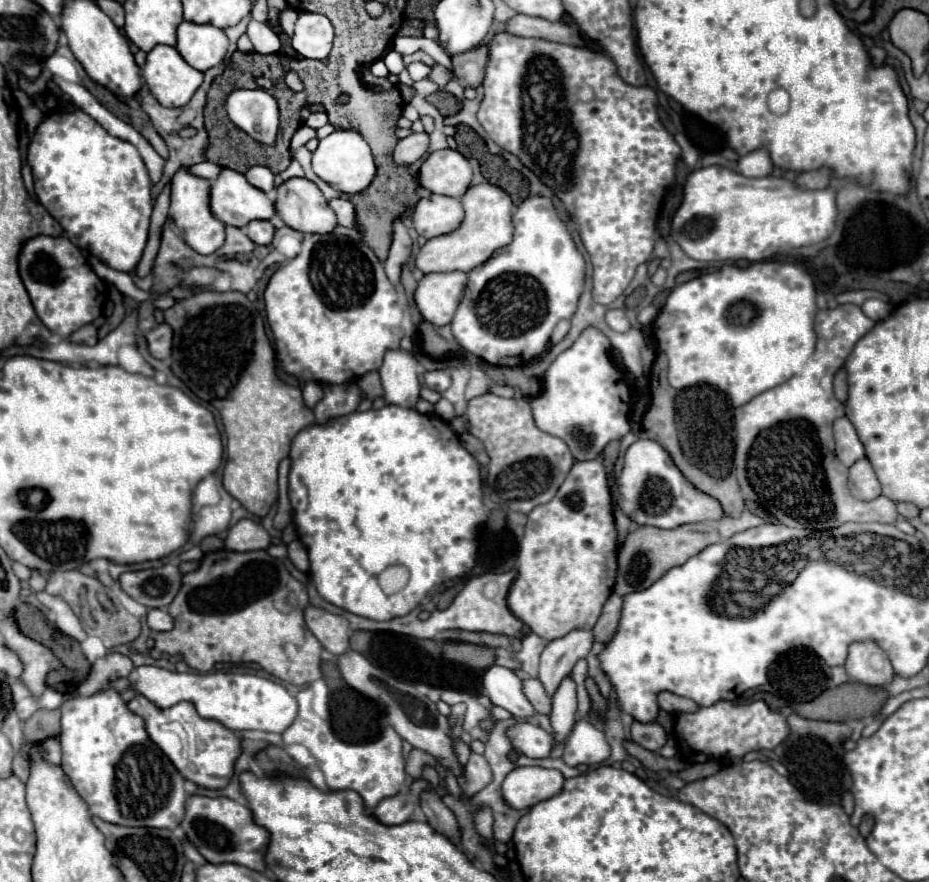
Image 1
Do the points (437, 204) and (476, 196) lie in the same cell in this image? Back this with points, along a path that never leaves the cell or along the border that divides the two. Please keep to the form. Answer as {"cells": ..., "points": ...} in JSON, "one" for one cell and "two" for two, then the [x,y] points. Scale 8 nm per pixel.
{"cells":"two","points":[[423,241],[434,239],[441,235],[448,235],[461,226],[465,218],[465,212],[460,198]]}

